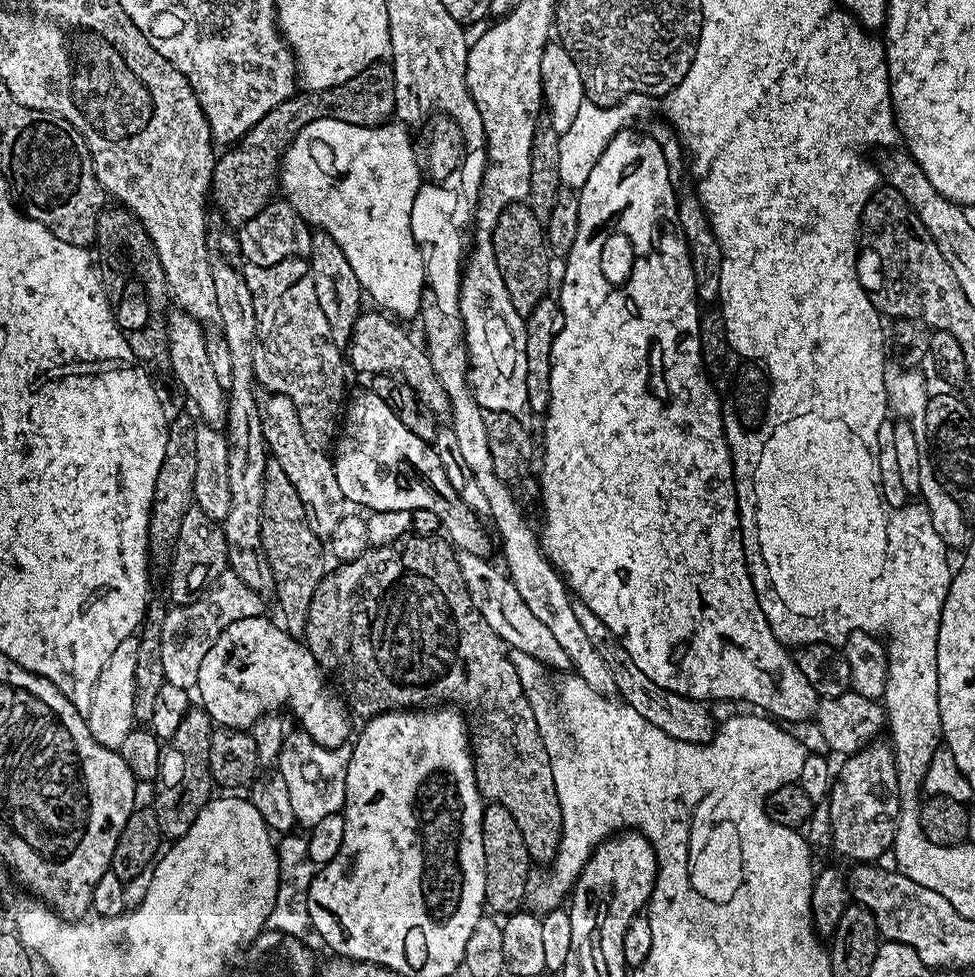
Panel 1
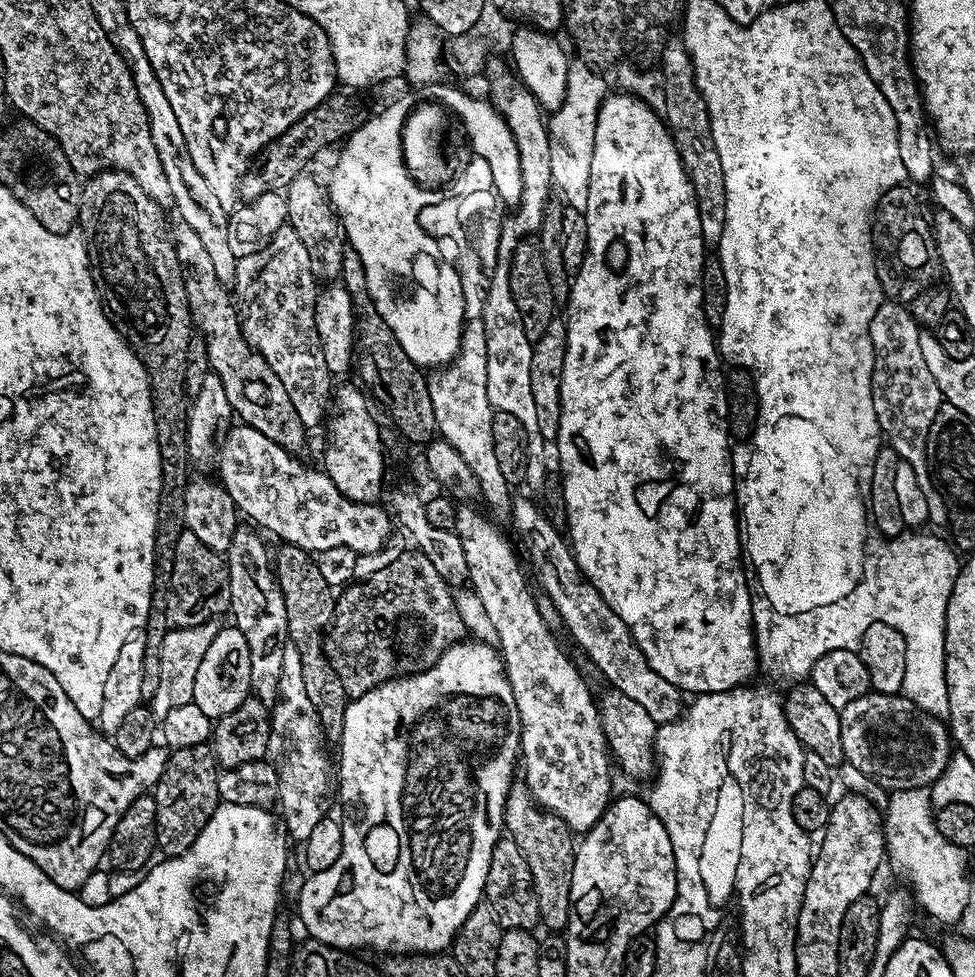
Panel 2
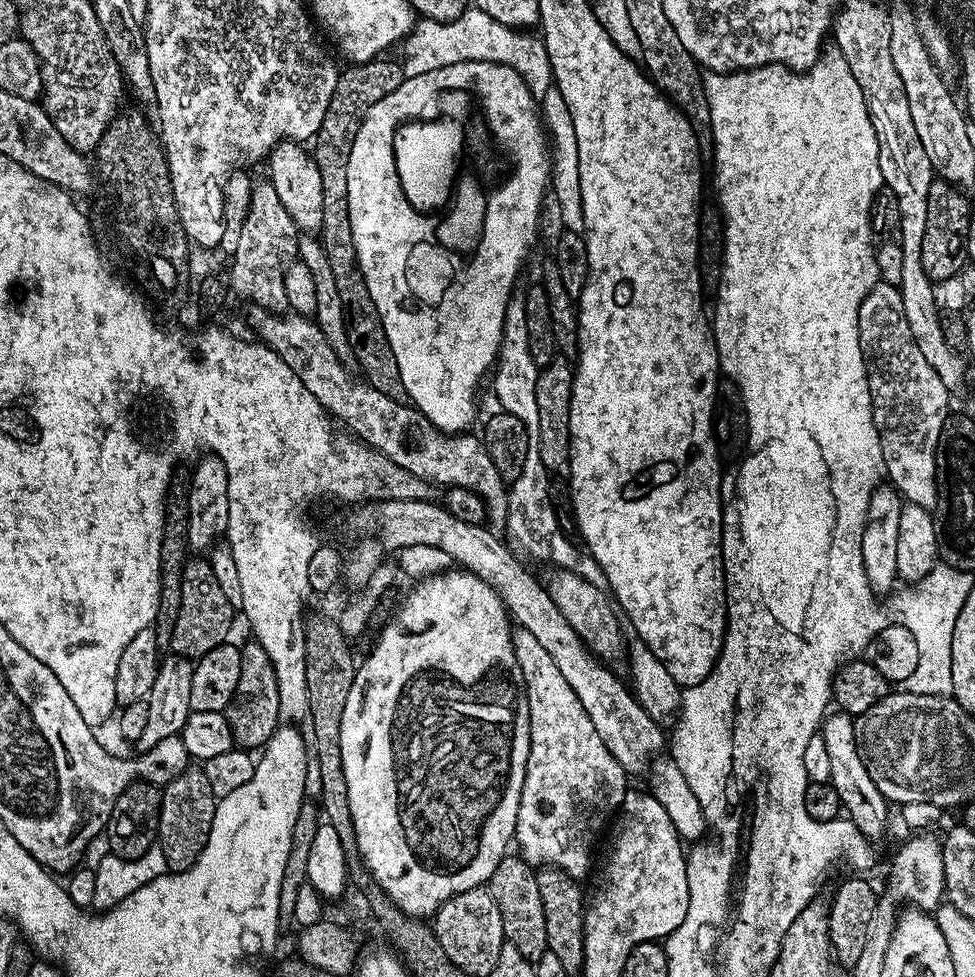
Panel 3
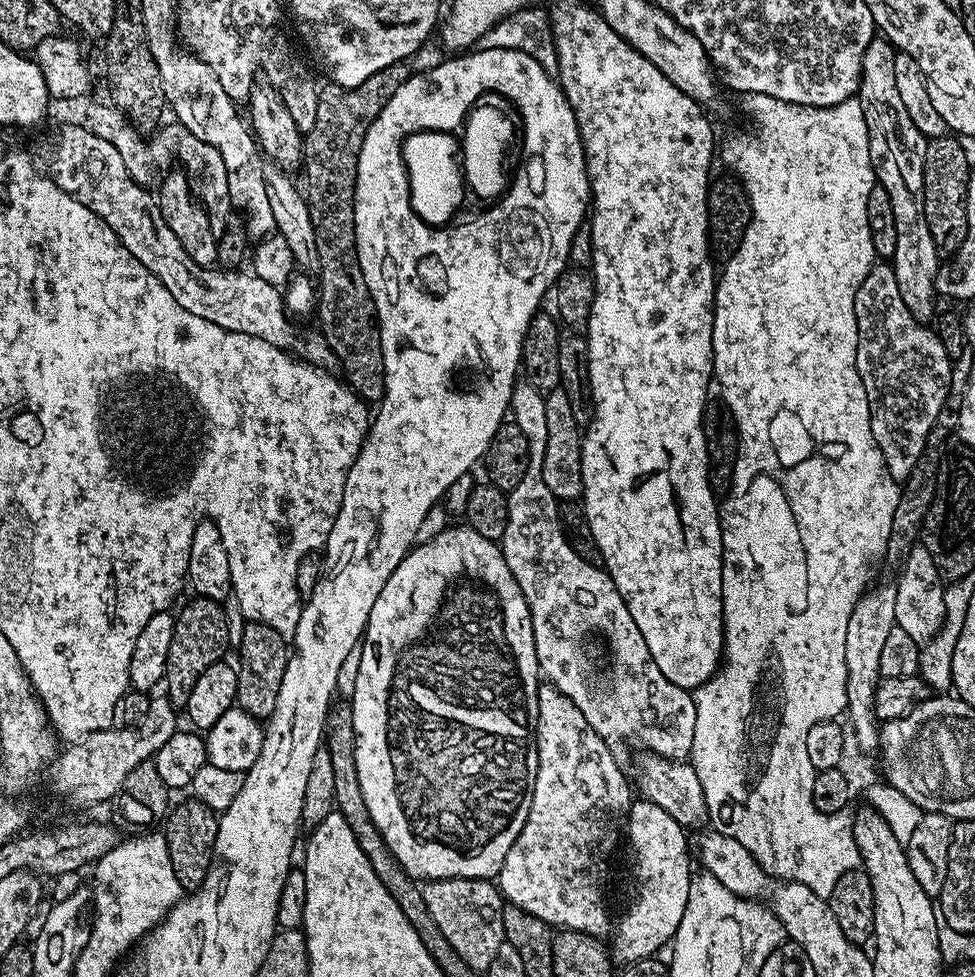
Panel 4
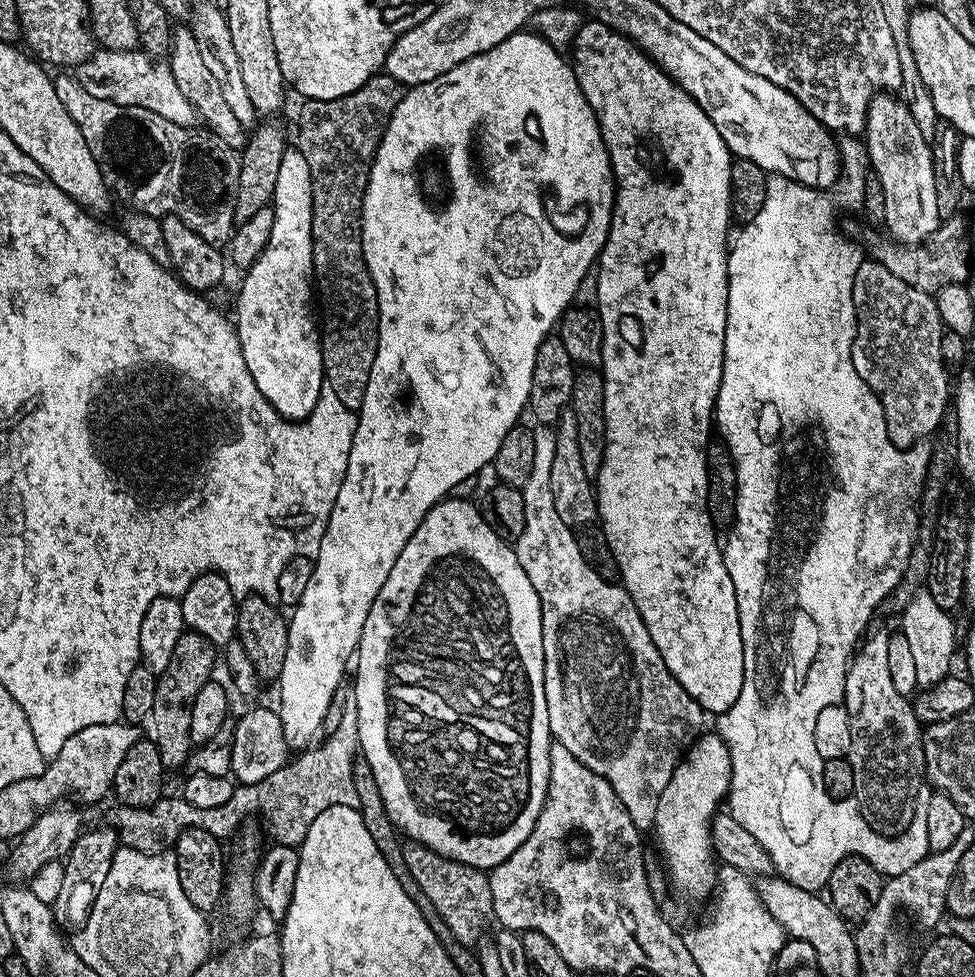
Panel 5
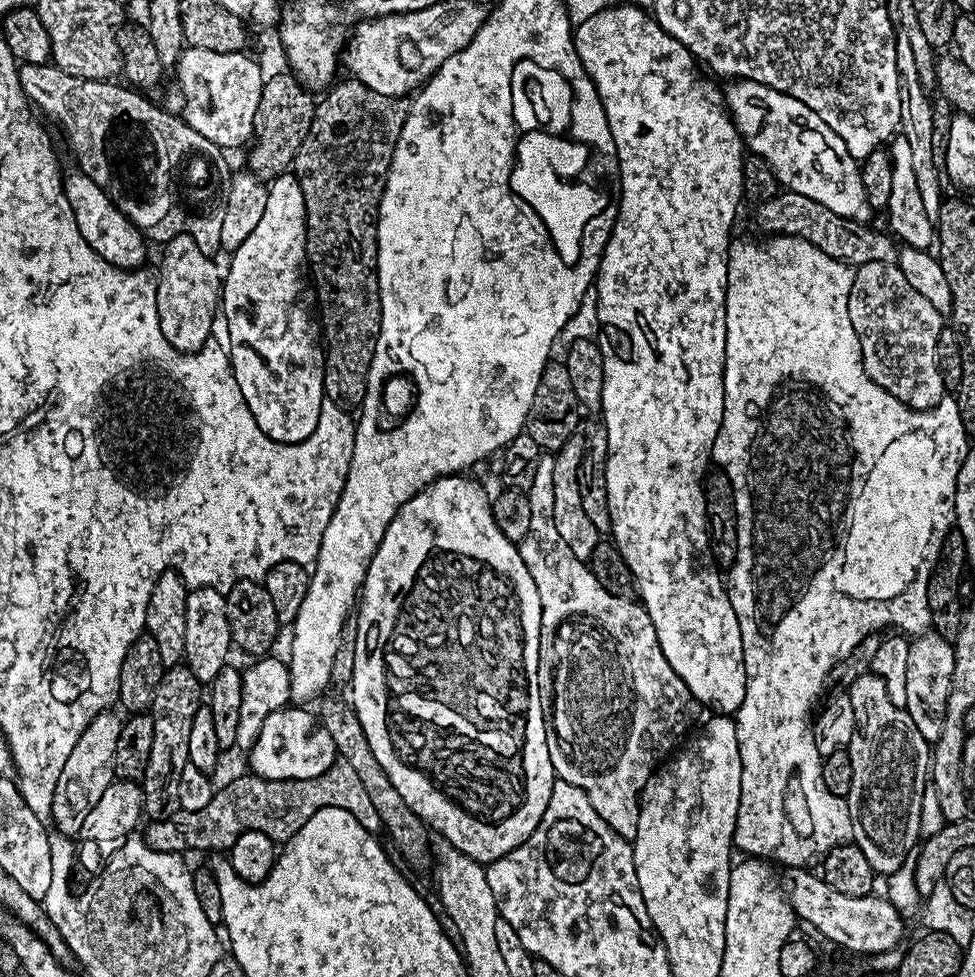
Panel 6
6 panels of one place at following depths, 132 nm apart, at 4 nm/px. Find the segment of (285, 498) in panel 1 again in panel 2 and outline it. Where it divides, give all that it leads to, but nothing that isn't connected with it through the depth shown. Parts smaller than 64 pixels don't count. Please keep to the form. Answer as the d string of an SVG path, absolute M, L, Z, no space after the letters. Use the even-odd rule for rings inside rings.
M284 544L281 549L274 556L276 583L280 585L282 598L286 602L288 638L291 647L298 650L298 658L302 662L302 682L306 685L306 698L310 698L310 703L318 714L318 722L325 737L329 741L339 742L350 697L342 686L342 678L338 678L334 666L328 662L328 655L324 653L324 641L332 616L336 612L337 597L326 578L322 578L313 553L293 544Z

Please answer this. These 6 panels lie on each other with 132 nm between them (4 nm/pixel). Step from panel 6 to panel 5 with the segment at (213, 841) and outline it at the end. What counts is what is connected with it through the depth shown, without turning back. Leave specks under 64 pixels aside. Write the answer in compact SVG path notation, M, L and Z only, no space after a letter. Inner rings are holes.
M354 711L349 717L348 731L344 738L321 739L315 746L301 751L297 760L296 757L289 759L287 764L274 770L270 778L233 787L230 802L226 802L226 806L214 806L214 810L198 810L198 806L190 806L190 802L176 795L169 800L168 797L162 798L149 808L117 807L111 827L123 847L139 852L167 852L175 845L176 839L191 828L206 830L218 838L225 838L234 835L247 816L261 816L275 843L296 848L306 838L310 822L314 822L322 810L330 806L344 806L344 802L348 802L351 808L358 808L358 790L354 790L354 776L350 776L350 768L354 768L354 757L359 752L358 712Z

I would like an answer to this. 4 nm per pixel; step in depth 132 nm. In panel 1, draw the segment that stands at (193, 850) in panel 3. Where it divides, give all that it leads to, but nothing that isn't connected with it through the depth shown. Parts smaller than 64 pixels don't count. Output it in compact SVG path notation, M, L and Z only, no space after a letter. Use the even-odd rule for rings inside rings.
M192 706L182 718L182 722L178 722L178 730L174 730L170 739L163 741L154 801L163 839L175 842L183 838L186 830L194 826L194 818L198 818L201 810L213 799L214 785L210 774L210 738L213 731L214 725L208 713L199 706Z

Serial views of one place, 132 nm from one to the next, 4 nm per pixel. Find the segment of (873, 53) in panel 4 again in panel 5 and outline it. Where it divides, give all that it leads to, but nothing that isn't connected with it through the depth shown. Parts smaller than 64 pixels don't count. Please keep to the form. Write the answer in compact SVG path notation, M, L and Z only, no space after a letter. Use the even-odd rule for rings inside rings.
M892 94L872 97L862 140L868 143L868 163L886 198L883 227L888 228L887 235L909 246L920 244L928 236L935 236L936 229L942 224L942 205L940 196L935 193L929 141L924 140L910 110L900 98Z

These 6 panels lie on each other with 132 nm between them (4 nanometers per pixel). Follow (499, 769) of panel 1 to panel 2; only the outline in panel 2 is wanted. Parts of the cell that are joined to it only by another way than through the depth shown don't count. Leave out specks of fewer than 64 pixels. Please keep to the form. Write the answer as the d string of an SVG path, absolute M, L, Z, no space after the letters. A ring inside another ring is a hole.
M407 550L396 562L392 562L384 570L379 570L378 573L372 574L370 578L347 585L339 593L336 601L336 612L332 616L332 623L326 633L324 653L328 655L328 662L334 666L338 678L342 678L342 686L350 698L366 694L370 690L374 690L379 684L384 684L387 680L396 680L399 676L411 676L414 672L422 672L426 668L431 668L438 662L438 658L445 650L465 639L464 620L460 617L459 610L456 609L456 600L452 597L452 592L448 587L450 587L449 581L441 576L434 566L434 562L430 562L430 558L426 558L423 552L419 550ZM523 782L513 783L508 791L504 807L504 827L511 840L518 842L518 850L522 850L526 866L530 866L532 889L538 898L540 924L553 933L563 933L568 927L570 878L574 874L576 857L572 829L562 822L562 818L545 812L530 794L528 785Z

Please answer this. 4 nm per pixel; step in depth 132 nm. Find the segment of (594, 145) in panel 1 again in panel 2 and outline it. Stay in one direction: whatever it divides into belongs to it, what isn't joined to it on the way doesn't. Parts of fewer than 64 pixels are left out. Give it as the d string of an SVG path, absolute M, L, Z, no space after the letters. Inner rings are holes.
M569 63L564 101L547 117L546 123L550 138L550 174L555 191L567 207L583 212L590 198L587 186L590 158L594 155L594 126L606 89L603 78L596 73L599 71L593 70L587 63L579 63Z

